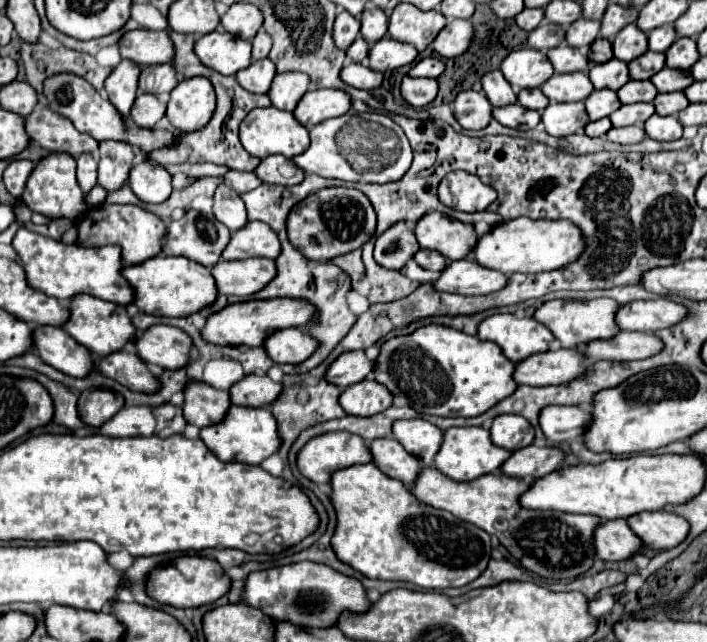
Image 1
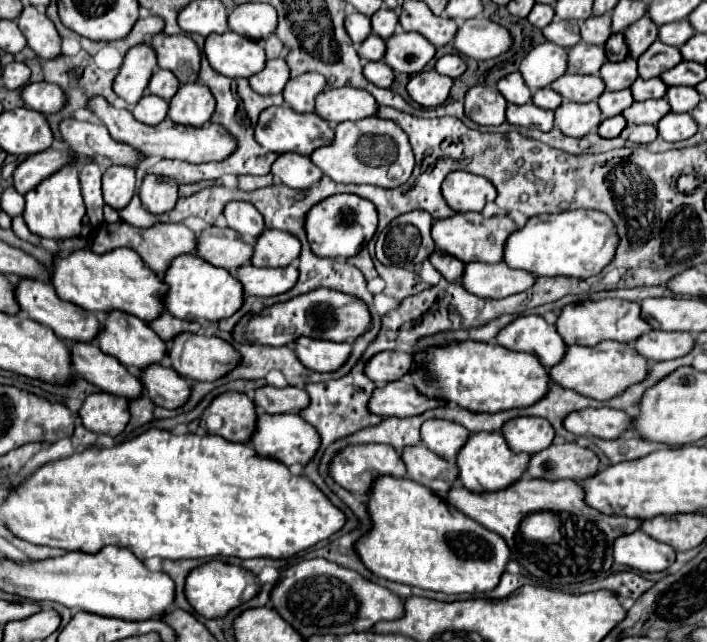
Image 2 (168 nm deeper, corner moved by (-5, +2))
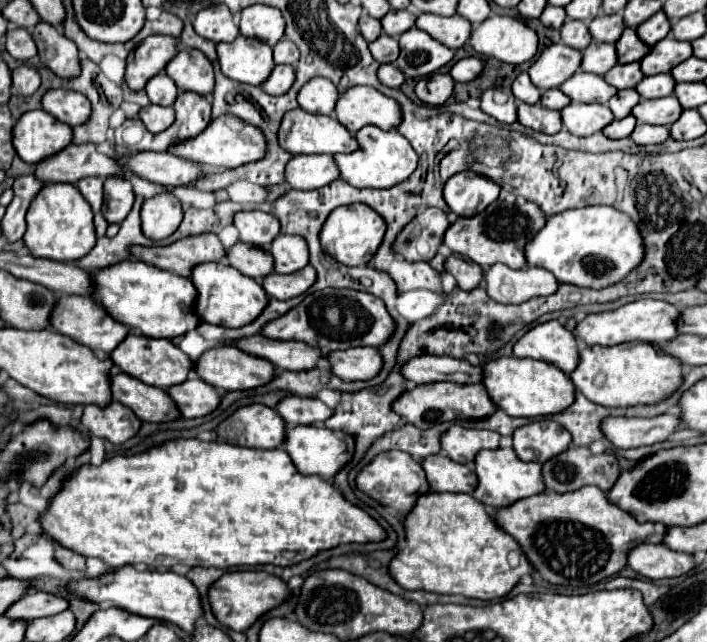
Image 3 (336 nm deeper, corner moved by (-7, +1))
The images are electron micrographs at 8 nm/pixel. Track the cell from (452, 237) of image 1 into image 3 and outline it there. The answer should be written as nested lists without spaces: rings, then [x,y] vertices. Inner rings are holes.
[[[495,201],[481,215],[467,217],[467,219],[461,217],[455,223],[451,223],[449,229],[445,231],[443,243],[453,253],[475,261],[481,267],[503,263],[511,269],[523,269],[527,265],[523,255],[525,243],[529,241],[533,233],[537,233],[537,229],[541,229],[541,225],[545,225],[545,221],[547,219],[541,213],[541,209],[537,209],[537,205],[529,201],[517,201],[513,207],[505,207],[503,203]]]

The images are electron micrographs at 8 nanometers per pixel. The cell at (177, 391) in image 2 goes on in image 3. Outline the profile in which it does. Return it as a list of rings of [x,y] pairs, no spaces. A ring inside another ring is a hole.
[[[191,375],[187,381],[173,385],[171,389],[167,389],[167,395],[175,401],[181,417],[203,417],[207,413],[211,413],[221,399],[221,393],[207,385],[205,381],[201,381],[199,377]]]

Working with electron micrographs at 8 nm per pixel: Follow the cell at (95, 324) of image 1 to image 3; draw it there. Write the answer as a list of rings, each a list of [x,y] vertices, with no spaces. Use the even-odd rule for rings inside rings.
[[[129,333],[109,357],[123,373],[131,373],[139,381],[147,385],[155,385],[159,389],[169,389],[171,385],[185,381],[187,373],[193,369],[193,361],[169,339],[153,339],[153,337],[135,335],[135,333]]]

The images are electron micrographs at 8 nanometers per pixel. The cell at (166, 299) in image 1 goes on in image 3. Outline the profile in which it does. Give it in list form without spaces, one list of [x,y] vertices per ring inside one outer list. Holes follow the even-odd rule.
[[[223,261],[201,263],[195,265],[191,271],[191,281],[197,289],[197,297],[193,303],[193,313],[201,317],[201,321],[221,327],[243,327],[251,323],[261,309],[267,305],[267,295],[255,279],[245,277],[237,269],[229,267]]]

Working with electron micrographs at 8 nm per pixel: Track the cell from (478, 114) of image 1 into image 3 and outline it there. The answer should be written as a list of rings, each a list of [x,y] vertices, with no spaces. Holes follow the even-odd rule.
[[[487,89],[481,95],[481,111],[491,115],[503,125],[517,121],[517,107],[513,95],[505,95],[501,89]]]

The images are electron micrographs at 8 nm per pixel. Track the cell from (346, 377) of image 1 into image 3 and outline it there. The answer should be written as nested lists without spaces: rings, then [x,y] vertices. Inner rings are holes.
[[[419,355],[403,363],[401,375],[409,383],[435,383],[435,381],[453,381],[453,383],[479,383],[481,369],[469,365],[467,361],[455,357],[437,357],[437,355]]]

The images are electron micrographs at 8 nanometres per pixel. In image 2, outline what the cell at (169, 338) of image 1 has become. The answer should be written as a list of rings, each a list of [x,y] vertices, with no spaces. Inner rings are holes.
[[[185,332],[173,340],[173,344],[169,348],[169,360],[171,360],[175,372],[179,372],[181,376],[185,376],[193,382],[215,382],[239,366],[239,352],[235,352],[235,348],[229,342],[225,342],[217,336]]]

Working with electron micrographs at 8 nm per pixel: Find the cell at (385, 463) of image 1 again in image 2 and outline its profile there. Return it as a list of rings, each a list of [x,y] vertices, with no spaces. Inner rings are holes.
[[[425,444],[409,446],[401,456],[407,466],[407,478],[431,488],[439,496],[445,496],[459,478],[457,464],[433,454]]]

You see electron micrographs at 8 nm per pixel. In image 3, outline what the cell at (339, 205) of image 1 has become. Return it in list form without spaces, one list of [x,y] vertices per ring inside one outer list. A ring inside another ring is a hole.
[[[353,203],[353,205],[337,207],[329,213],[329,217],[321,227],[319,241],[321,241],[321,249],[341,265],[365,265],[371,261],[373,253],[381,245],[383,235],[385,235],[383,217],[365,203]]]

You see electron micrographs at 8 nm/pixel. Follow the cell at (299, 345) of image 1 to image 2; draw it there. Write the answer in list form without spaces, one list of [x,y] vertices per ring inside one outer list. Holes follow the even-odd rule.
[[[299,338],[295,354],[299,360],[315,372],[335,372],[339,370],[351,356],[351,344],[343,342],[329,342],[329,340],[313,340],[313,338]]]

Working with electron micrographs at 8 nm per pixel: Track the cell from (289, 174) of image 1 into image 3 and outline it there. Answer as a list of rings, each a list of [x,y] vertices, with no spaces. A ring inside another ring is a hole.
[[[295,155],[285,167],[285,181],[293,189],[319,189],[335,179],[339,173],[329,155]]]

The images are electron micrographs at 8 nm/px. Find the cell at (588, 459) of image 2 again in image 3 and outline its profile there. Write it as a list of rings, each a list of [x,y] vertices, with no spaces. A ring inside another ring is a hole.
[[[569,447],[567,451],[563,451],[543,463],[543,483],[549,491],[557,491],[557,493],[575,491],[583,485],[597,485],[601,491],[607,491],[607,489],[611,489],[613,481],[617,481],[619,471],[621,469],[619,469],[619,463],[613,453],[593,455],[587,447]]]

